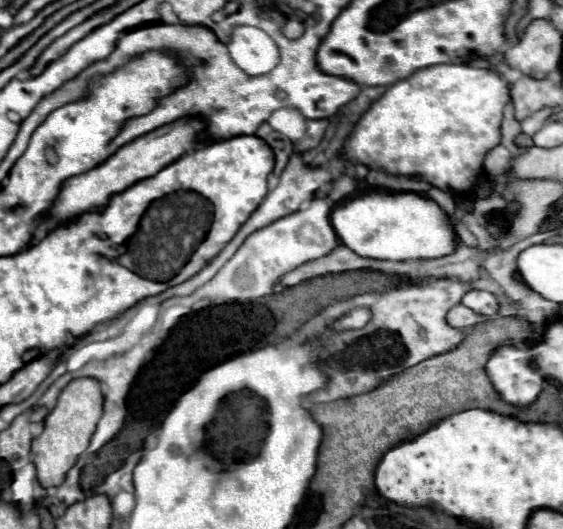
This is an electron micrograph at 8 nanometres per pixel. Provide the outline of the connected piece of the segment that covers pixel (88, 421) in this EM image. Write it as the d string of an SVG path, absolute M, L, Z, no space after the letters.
M76 378L62 390L56 408L44 420L44 432L32 442L32 462L36 466L38 482L44 488L60 486L64 482L66 472L76 464L78 456L88 448L100 416L102 416L102 394L98 380Z

